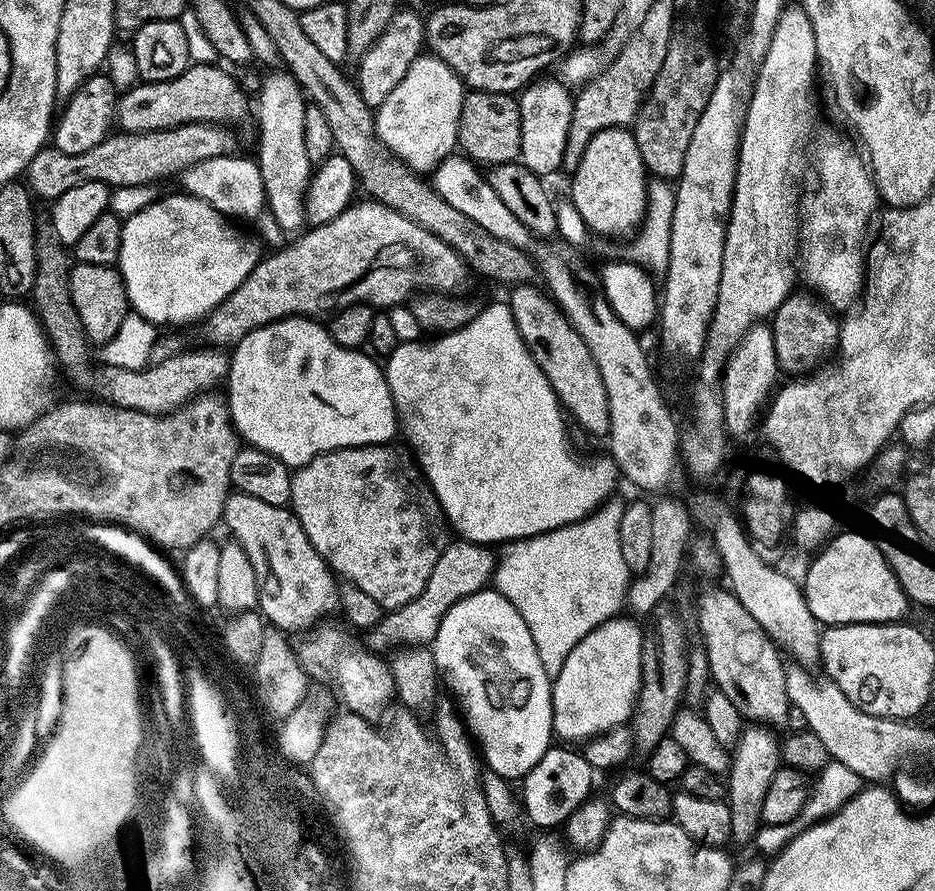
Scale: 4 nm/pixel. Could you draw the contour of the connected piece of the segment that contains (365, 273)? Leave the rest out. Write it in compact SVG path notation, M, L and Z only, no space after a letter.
M353 203L329 224L315 225L312 229L316 236L308 235L308 240L304 238L304 244L300 244L300 248L292 248L292 252L284 250L284 256L277 256L273 251L276 260L265 255L268 264L264 264L260 272L254 269L256 276L249 274L252 280L245 278L227 300L223 300L213 312L208 313L203 324L205 323L205 334L212 339L209 341L216 346L235 346L241 338L256 328L273 324L275 320L282 320L286 316L306 316L320 314L316 312L322 311L331 313L354 304L367 304L378 310L386 310L403 305L406 301L404 299L416 290L443 292L442 290L450 290L463 280L466 272L468 273L468 266L463 256L448 243L433 232L422 232L419 225L410 218L384 204L367 203Z

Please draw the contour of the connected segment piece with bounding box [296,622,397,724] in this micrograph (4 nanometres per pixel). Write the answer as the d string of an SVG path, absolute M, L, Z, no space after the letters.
M324 622L313 627L305 635L307 636L305 640L297 645L300 663L311 679L318 678L320 682L334 679L339 690L337 690L339 699L341 701L344 699L354 713L368 720L367 723L376 724L397 693L391 665L387 659L382 660L381 655L366 648L352 650L349 654L344 654L336 659L336 652L344 652L348 646L339 630L328 623L332 622Z

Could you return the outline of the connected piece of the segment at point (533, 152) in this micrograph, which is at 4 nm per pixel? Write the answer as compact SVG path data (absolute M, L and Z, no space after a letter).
M537 78L519 93L520 121L522 122L522 142L520 150L522 163L537 176L559 172L565 166L564 151L568 139L574 136L574 96L568 93L569 85L563 79L543 80Z

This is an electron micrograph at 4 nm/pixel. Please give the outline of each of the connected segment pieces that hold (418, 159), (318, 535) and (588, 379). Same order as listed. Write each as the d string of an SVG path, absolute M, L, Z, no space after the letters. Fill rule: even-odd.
M421 54L406 70L406 78L398 82L394 94L386 98L380 107L375 109L376 137L382 145L404 164L404 166L417 174L431 173L437 164L441 164L447 156L453 155L455 145L460 138L460 115L464 109L466 85L446 62L431 54ZM416 128L424 128L424 136L416 136Z
M391 443L367 444L361 448L335 448L332 452L323 452L321 456L313 456L309 464L304 464L301 468L293 471L292 499L290 501L290 507L296 513L298 522L306 530L306 536L310 538L310 542L318 550L320 557L327 562L333 573L340 578L345 576L349 585L370 594L370 598L374 598L385 610L402 608L422 594L427 582L430 581L430 576L434 572L434 566L438 562L439 556L450 543L450 536L448 536L450 526L440 506L440 500L437 499L424 473L421 472L420 465L414 459L413 453L411 451L403 452L400 448L392 447L396 446Z
M516 286L511 289L512 300L510 307L519 326L520 335L529 349L541 348L548 359L547 367L554 373L555 379L568 384L568 396L572 399L572 408L576 411L576 420L588 432L596 436L607 437L609 435L610 410L608 408L608 394L604 385L604 378L600 373L590 346L578 334L578 330L568 319L560 305L547 291L532 288L533 286Z

